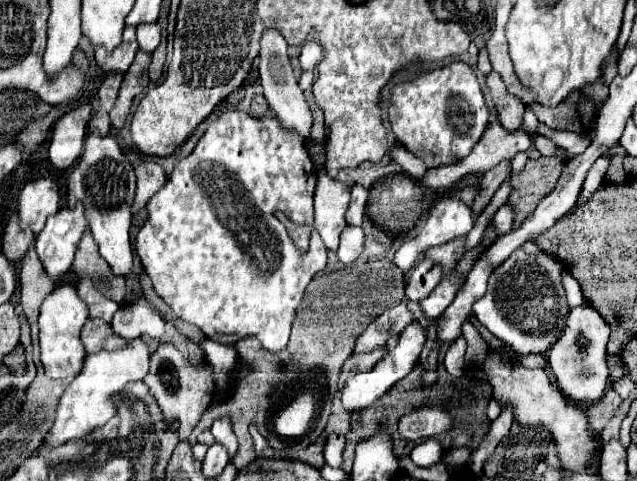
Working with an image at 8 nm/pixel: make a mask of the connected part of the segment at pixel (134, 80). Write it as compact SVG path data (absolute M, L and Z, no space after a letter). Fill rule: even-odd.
M137 51L135 61L131 63L129 71L125 73L123 85L119 89L117 103L111 109L111 125L115 129L121 129L125 125L125 119L127 119L127 115L131 111L131 105L133 105L133 99L139 93L143 93L143 89L149 85L149 77L147 77L149 63L151 63L151 55L145 53L145 51Z

